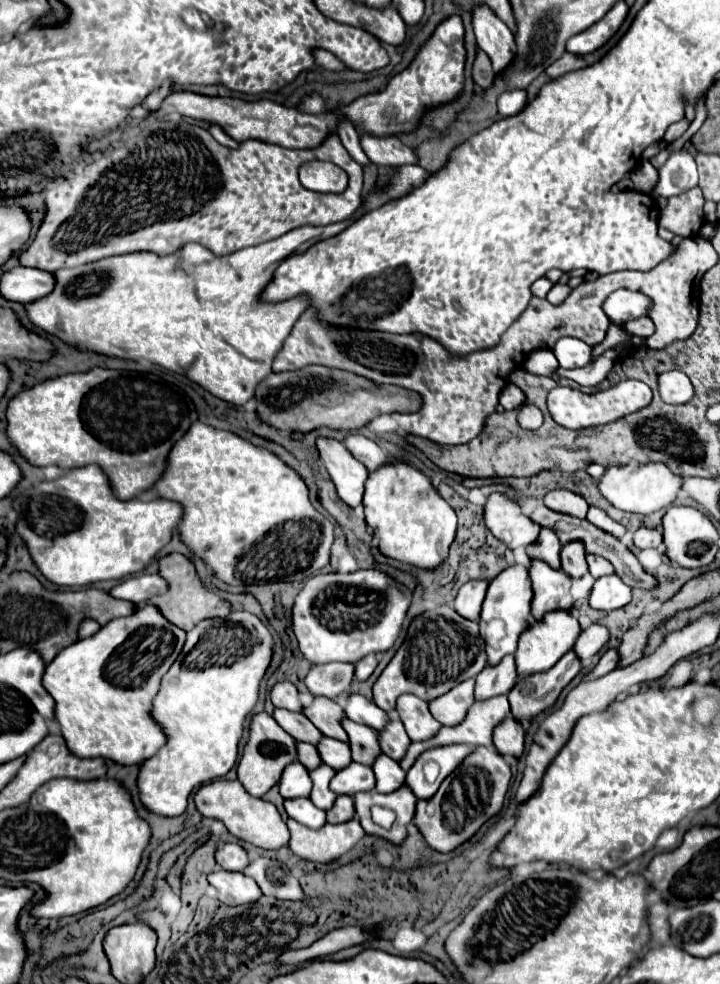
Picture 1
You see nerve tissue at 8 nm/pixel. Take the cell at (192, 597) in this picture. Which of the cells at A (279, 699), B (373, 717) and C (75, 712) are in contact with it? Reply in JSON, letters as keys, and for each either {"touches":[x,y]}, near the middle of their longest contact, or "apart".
{"A":"apart","B":"apart","C":{"touches":[164,616]}}

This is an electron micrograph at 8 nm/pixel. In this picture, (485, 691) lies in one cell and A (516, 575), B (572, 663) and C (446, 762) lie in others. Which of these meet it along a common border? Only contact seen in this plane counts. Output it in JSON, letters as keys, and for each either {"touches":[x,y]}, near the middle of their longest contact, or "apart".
{"A":{"touches":[501,659]},"B":{"touches":[515,685]},"C":"apart"}

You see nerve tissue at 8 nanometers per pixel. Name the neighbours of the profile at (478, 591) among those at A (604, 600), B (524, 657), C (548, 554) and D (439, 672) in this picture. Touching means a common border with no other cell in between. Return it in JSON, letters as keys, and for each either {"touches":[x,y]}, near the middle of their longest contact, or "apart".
{"A":"apart","B":"apart","C":"apart","D":{"touches":[463,616]}}

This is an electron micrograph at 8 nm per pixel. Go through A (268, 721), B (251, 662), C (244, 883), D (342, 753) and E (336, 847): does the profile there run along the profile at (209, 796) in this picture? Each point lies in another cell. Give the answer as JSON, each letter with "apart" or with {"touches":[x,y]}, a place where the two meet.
{"A":{"touches":[246,790]},"B":{"touches":[212,780]},"C":"apart","D":"apart","E":{"touches":[288,833]}}

